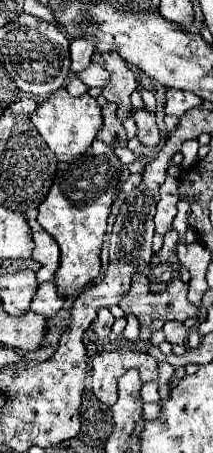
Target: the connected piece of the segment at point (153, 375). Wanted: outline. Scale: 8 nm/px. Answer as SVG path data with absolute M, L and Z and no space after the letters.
M99 352L91 356L89 370L89 390L107 406L113 406L117 400L117 380L129 368L137 368L143 382L157 380L157 360L149 352Z

